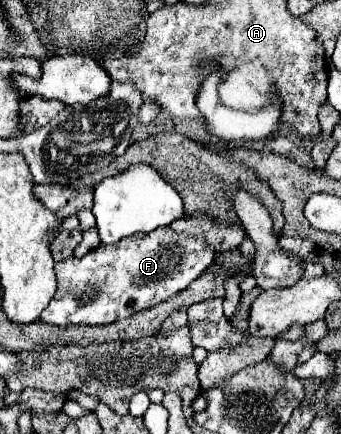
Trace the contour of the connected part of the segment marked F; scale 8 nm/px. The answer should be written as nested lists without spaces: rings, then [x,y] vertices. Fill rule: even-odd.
[[[156,228],[148,234],[132,234],[114,244],[100,244],[86,256],[70,256],[56,262],[58,290],[40,320],[68,324],[110,324],[140,310],[152,308],[184,290],[214,262],[214,248],[204,238],[174,234],[170,228]]]

